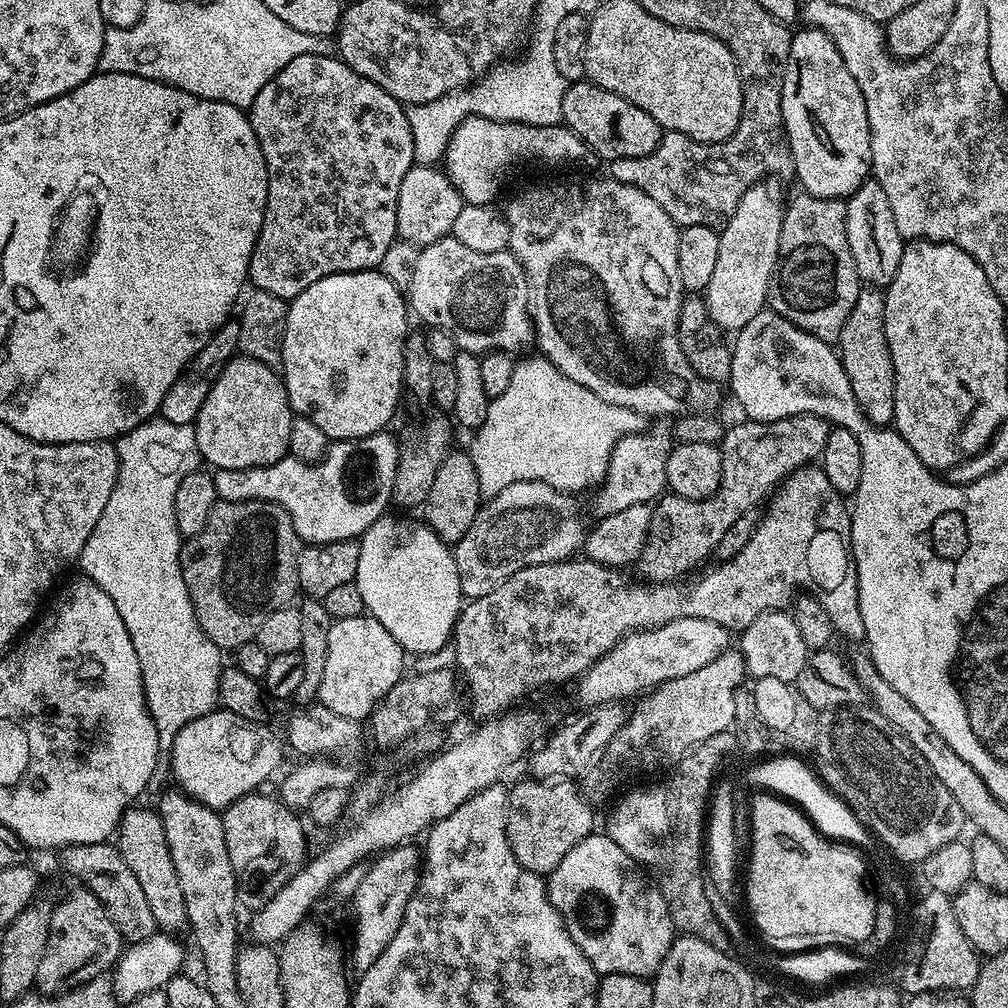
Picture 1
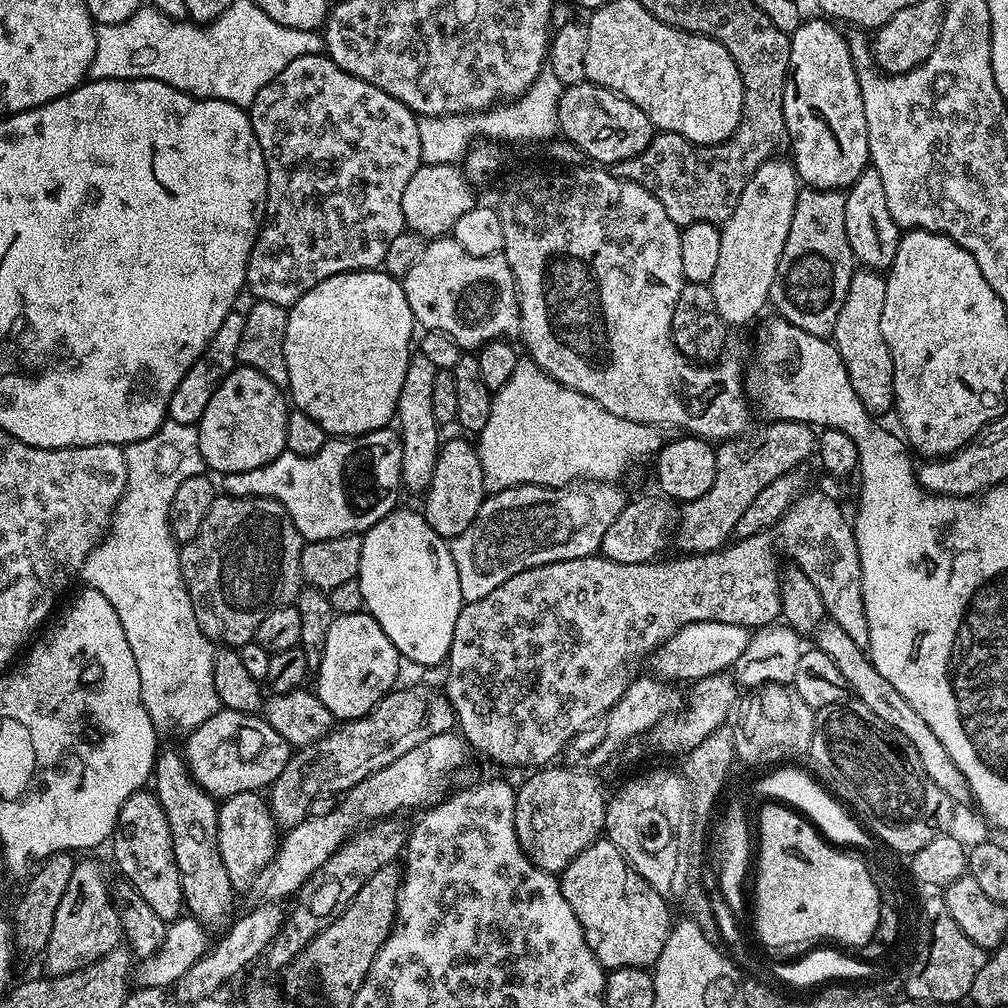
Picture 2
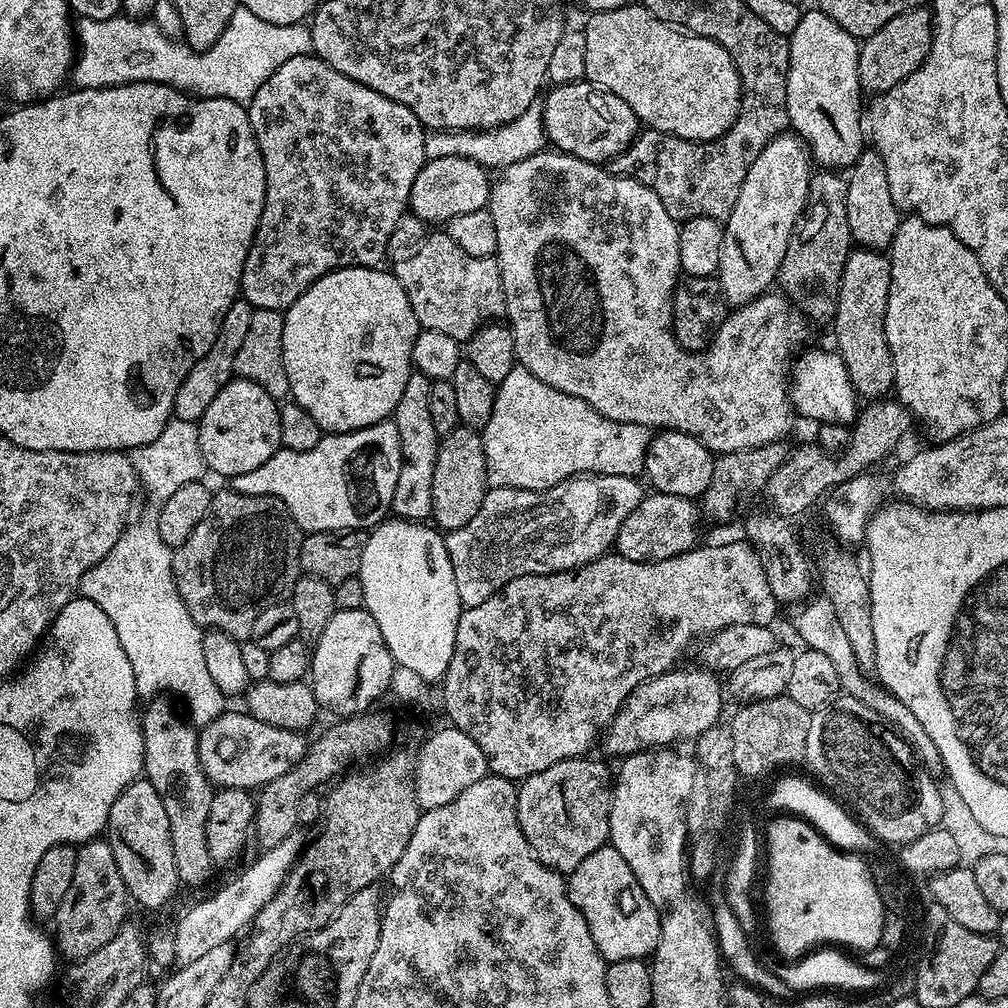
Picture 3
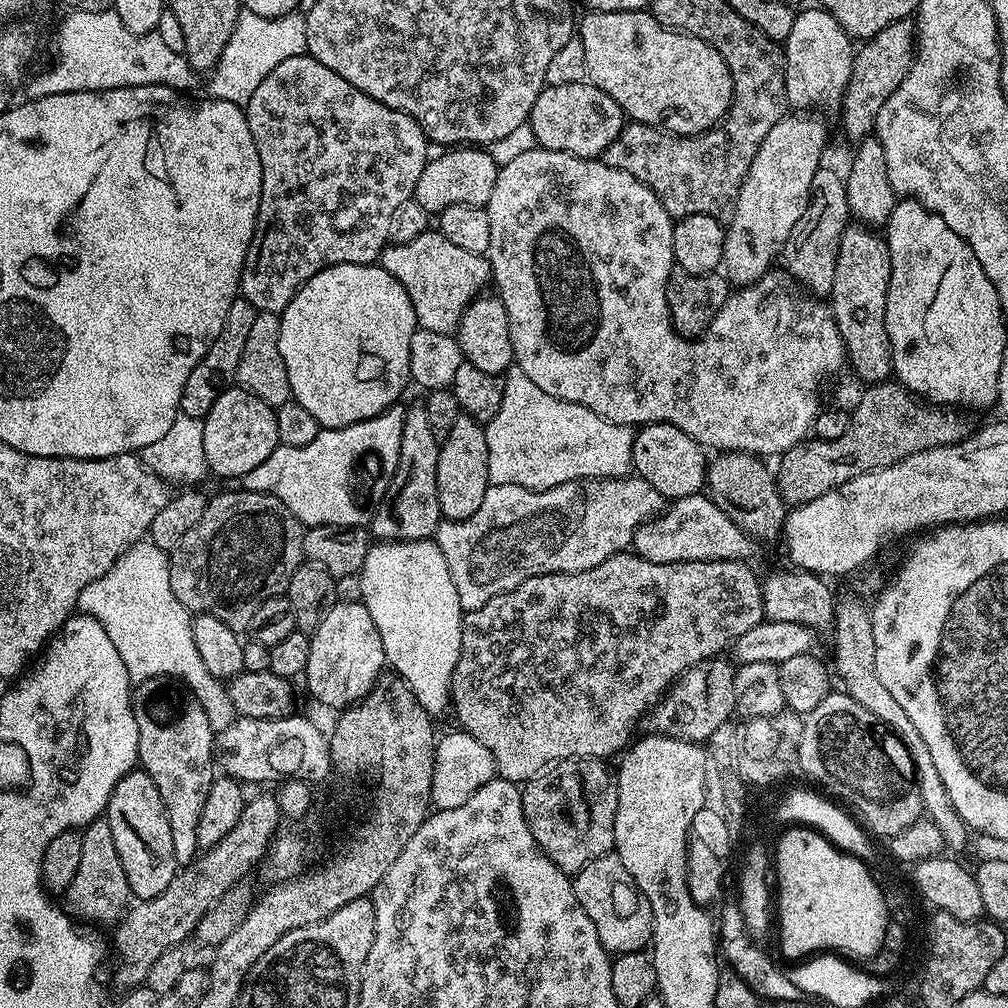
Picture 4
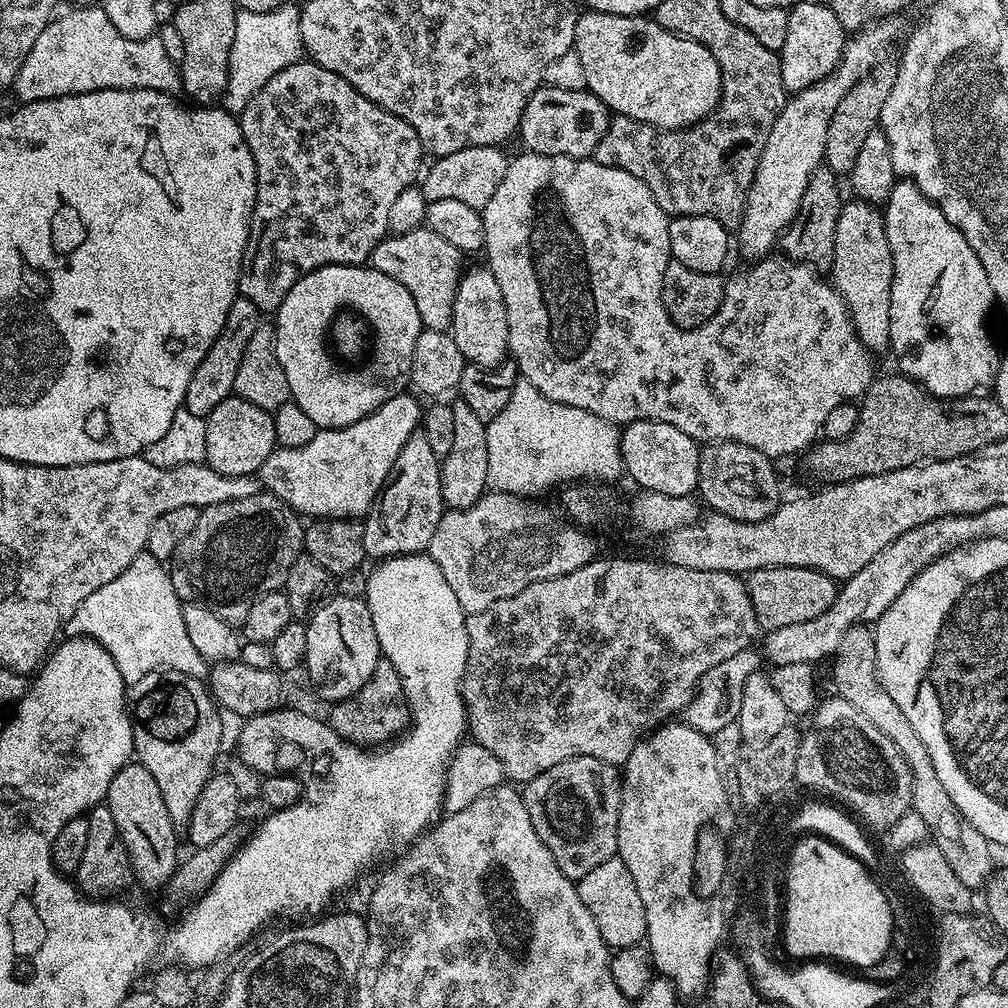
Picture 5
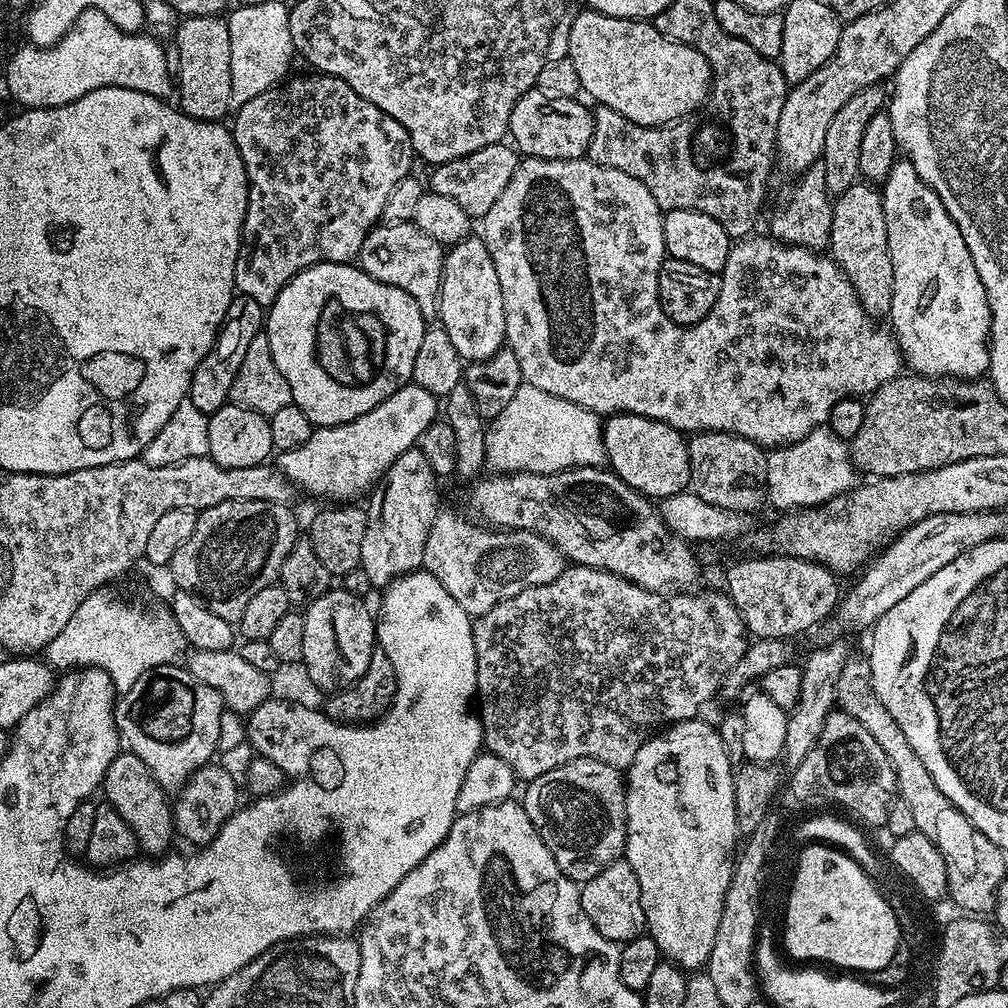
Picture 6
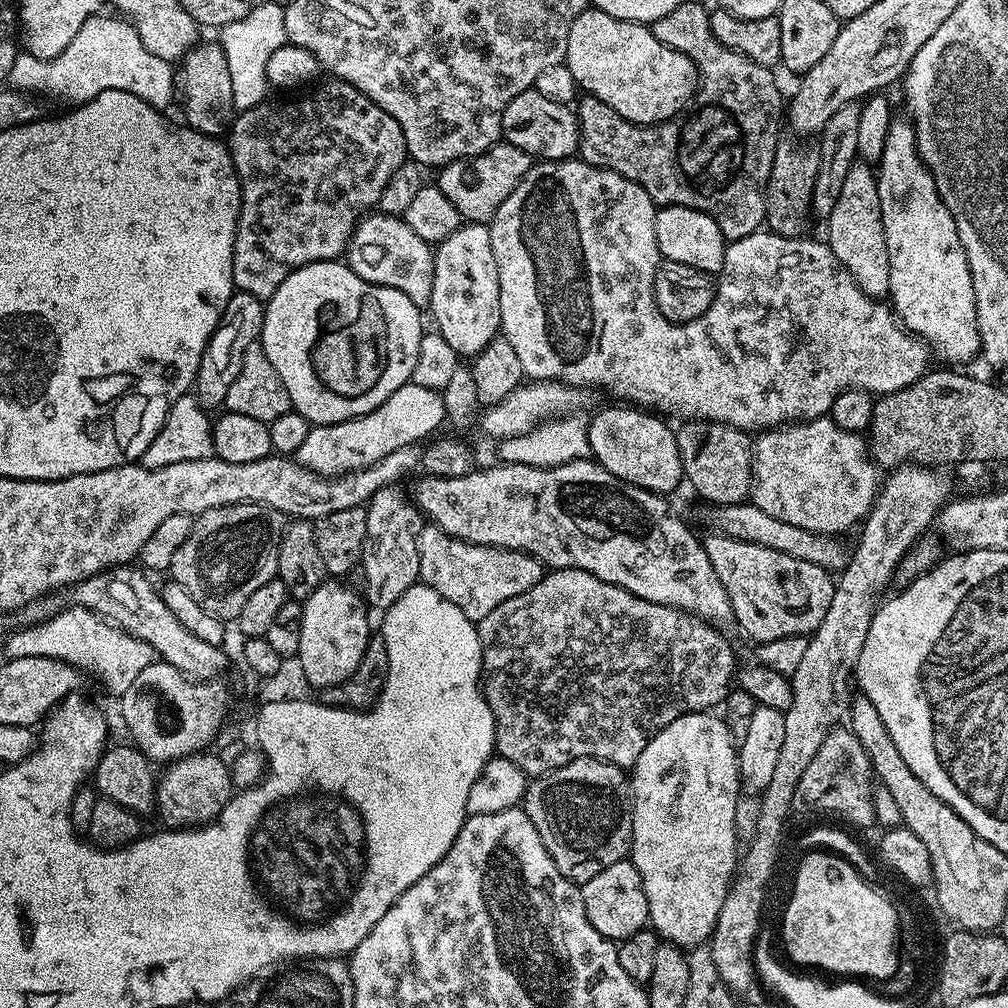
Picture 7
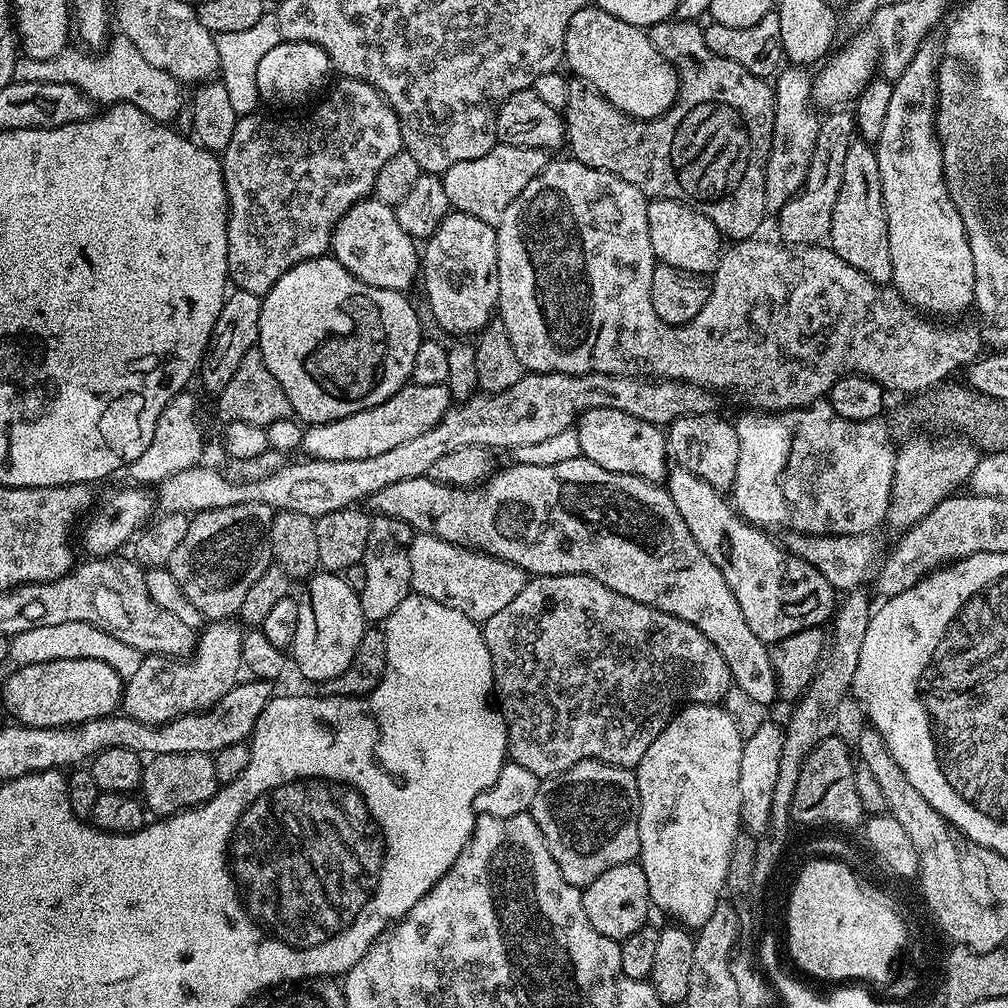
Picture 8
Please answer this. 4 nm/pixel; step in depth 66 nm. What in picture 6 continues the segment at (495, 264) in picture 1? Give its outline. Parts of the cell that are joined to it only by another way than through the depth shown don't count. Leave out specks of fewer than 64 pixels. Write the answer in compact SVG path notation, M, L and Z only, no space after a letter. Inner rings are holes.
M384 222L372 228L370 234L366 234L358 257L358 267L370 274L370 278L378 278L378 282L386 282L390 286L406 290L406 294L410 294L410 298L418 302L418 310L422 310L425 321L432 322L438 316L438 297L445 251L445 245L434 242L430 234L422 234L422 230L418 230L414 223Z

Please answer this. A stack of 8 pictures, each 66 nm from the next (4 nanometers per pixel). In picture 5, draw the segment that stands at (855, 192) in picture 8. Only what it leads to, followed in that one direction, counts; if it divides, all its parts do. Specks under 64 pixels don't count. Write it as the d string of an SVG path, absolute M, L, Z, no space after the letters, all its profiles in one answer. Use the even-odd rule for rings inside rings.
M852 198L852 201L841 203L838 222L834 226L834 254L830 265L831 283L844 300L852 319L854 330L862 346L873 354L887 353L890 348L890 290L894 282L894 258L890 254L890 242L886 238L884 218L877 205L867 200Z

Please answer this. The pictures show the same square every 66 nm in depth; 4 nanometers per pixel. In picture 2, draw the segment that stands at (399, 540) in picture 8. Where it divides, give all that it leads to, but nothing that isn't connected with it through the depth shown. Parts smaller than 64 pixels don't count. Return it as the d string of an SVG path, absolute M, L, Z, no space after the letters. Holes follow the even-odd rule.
M417 351L409 355L406 366L406 382L402 382L402 394L398 394L398 406L394 417L400 433L400 445L402 446L402 470L400 471L400 483L405 489L424 494L431 484L431 476L434 474L436 459L439 456L442 435L441 425L434 418L433 391L434 378L438 369L424 353Z

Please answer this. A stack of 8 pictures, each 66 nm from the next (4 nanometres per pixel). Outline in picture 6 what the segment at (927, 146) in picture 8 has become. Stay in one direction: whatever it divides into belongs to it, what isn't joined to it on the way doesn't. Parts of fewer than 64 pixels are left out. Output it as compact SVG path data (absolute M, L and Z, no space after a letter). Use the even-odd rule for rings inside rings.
M897 158L882 181L882 210L886 214L890 262L894 266L890 328L896 337L896 345L900 347L903 363L907 367L909 364L912 367L909 369L918 376L962 380L983 377L990 362L988 345L992 311L986 298L986 286L982 286L982 278L978 278L978 269L974 266L974 258L970 258L962 230L958 230L946 206L942 206L942 198L938 198L938 194L934 194L934 190L926 186L922 178L918 178L918 170L914 170L907 158Z

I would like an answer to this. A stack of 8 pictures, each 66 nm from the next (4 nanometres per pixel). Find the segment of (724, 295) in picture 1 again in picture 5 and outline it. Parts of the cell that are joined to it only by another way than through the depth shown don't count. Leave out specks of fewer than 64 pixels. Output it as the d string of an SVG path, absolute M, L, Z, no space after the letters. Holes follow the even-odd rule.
M899 15L885 16L883 20L877 20L874 24L867 24L865 28L853 31L845 39L844 49L840 55L838 66L826 78L814 82L806 90L789 95L784 101L784 109L778 114L774 126L770 130L770 138L766 138L766 146L762 150L762 158L756 167L756 173L752 179L752 185L748 191L748 197L744 203L744 217L740 220L738 235L740 235L740 252L745 256L745 261L755 262L767 257L777 247L782 233L800 213L802 198L806 194L806 186L816 169L824 164L824 151L826 150L826 130L830 130L830 118L834 110L838 110L838 102L863 76L870 74L870 70L879 64L884 52L896 39L901 39L900 31L904 24Z

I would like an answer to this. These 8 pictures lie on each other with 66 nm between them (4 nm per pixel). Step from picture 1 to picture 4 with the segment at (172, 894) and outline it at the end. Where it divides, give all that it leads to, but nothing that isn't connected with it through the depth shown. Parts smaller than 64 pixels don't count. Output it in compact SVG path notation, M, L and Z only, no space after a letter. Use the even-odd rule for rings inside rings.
M133 770L125 774L118 786L114 786L106 809L106 819L114 834L118 858L122 858L122 870L126 870L129 893L136 900L149 900L162 894L175 878L178 865L174 858L174 834L170 830L170 818L166 818L166 806L162 802L162 794L158 794L158 786L154 786L154 778L150 778L150 774L143 770Z

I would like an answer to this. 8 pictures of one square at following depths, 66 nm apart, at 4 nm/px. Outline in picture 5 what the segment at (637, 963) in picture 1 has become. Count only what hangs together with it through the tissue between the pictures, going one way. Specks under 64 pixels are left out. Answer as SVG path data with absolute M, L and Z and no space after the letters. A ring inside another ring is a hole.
M618 858L602 862L602 866L594 866L594 870L590 870L590 874L583 876L576 884L576 889L609 949L634 946L647 937L646 906L642 906L642 898L638 898L638 886L634 886L630 870L626 870Z

